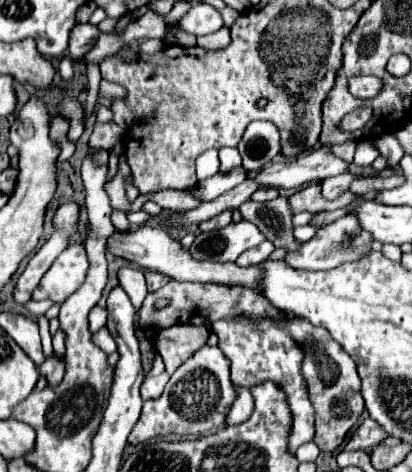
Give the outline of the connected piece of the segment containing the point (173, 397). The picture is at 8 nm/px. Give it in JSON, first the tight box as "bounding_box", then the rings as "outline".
{"bounding_box":[127,347,237,445],"outline":[[[201,347],[201,351],[197,351],[193,357],[189,357],[169,379],[169,383],[165,385],[165,391],[161,393],[161,397],[157,399],[149,399],[143,403],[143,413],[139,417],[139,421],[135,423],[127,443],[129,445],[139,445],[143,441],[155,439],[155,437],[165,437],[171,433],[177,435],[201,435],[201,433],[209,433],[215,429],[225,427],[225,415],[231,407],[231,403],[235,401],[237,391],[229,379],[229,359],[225,359],[225,355],[221,355],[219,347]]]}

